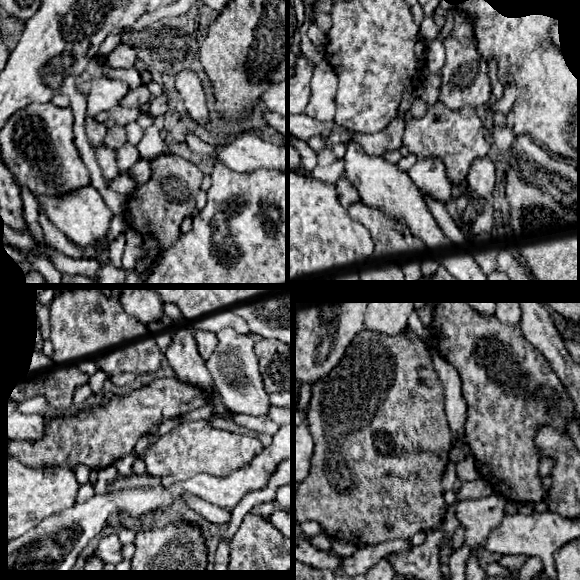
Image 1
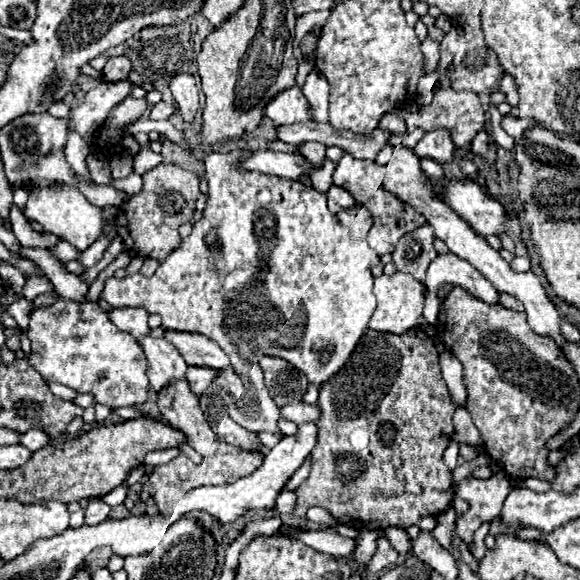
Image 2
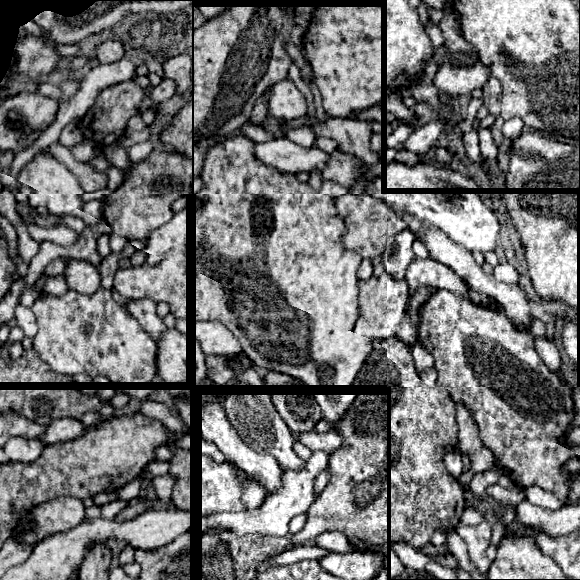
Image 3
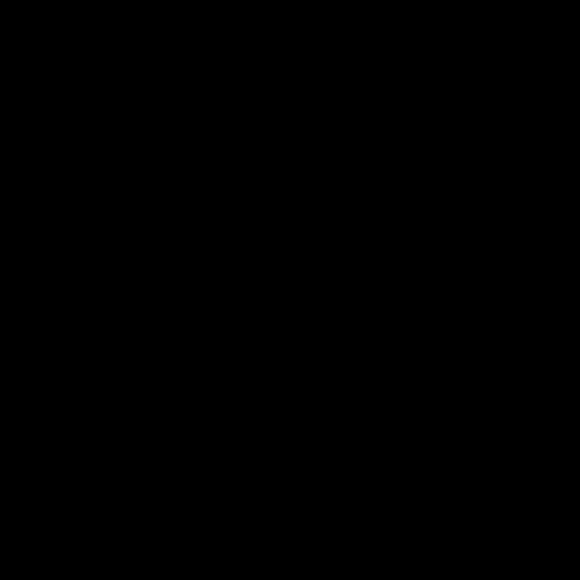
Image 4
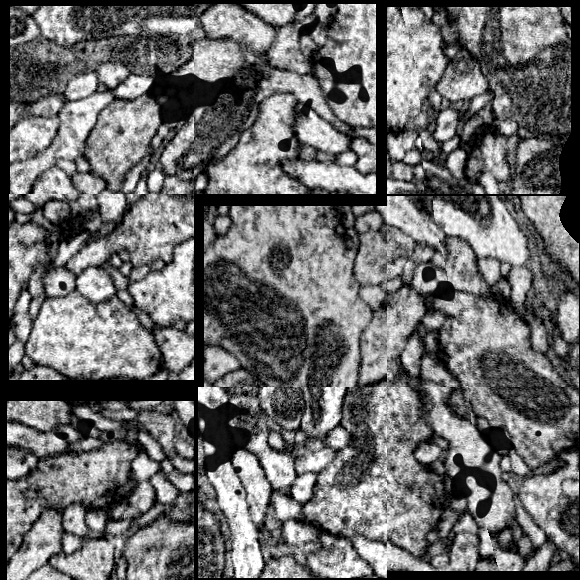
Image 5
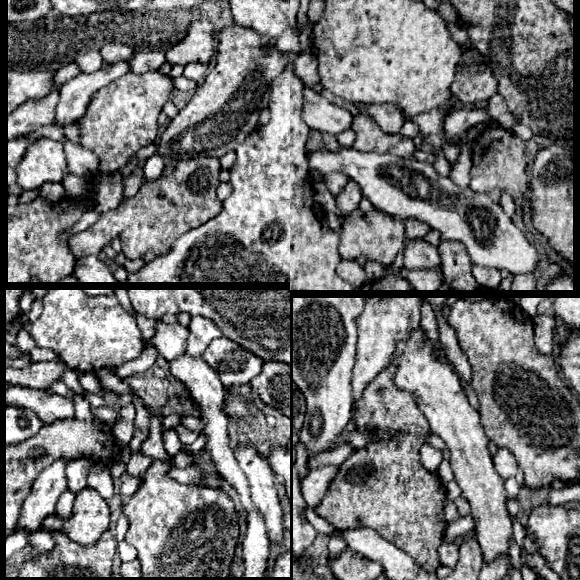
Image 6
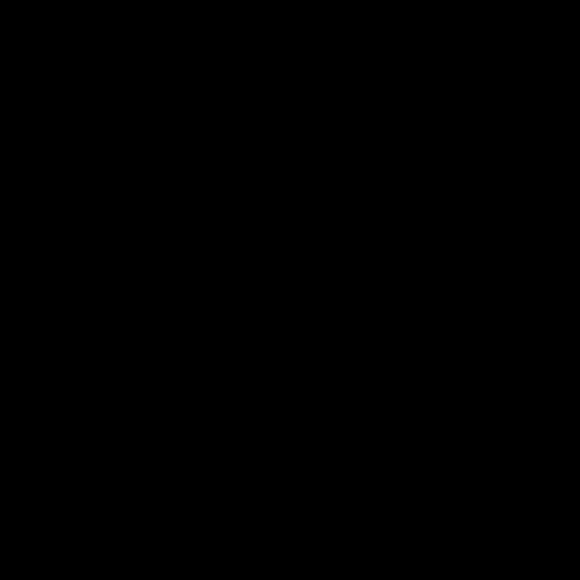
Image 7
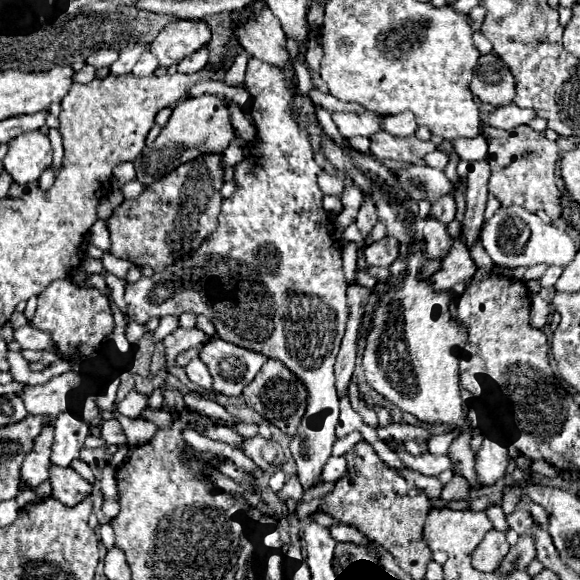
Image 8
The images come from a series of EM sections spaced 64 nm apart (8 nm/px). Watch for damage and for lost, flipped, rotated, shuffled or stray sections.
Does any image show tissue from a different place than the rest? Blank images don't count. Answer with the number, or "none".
none

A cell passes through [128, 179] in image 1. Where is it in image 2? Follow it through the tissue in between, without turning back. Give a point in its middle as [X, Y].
[101, 196]

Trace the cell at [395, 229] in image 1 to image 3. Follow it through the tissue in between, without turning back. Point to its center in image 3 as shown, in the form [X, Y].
[370, 224]

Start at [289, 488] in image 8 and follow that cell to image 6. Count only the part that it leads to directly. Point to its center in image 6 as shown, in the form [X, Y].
[302, 464]

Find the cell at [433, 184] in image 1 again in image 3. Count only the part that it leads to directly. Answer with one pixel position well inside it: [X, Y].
[423, 139]

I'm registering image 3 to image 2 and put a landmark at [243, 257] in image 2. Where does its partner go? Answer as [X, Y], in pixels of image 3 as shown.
[242, 238]

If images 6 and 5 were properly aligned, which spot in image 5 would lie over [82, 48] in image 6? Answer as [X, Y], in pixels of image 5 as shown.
[74, 73]

